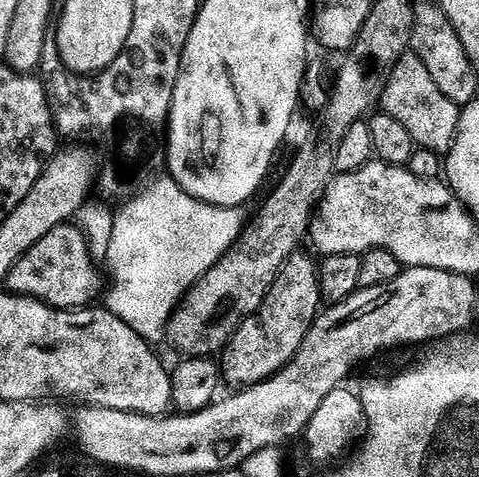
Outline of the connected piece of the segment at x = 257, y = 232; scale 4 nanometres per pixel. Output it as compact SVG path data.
M323 153L323 158L302 158L294 162L290 170L298 174L298 182L302 186L278 186L267 198L254 226L245 229L244 235L237 244L229 251L229 254L218 262L210 271L187 293L186 297L178 304L177 310L170 316L170 324L166 327L165 337L178 350L183 350L183 355L192 358L207 358L217 355L226 349L232 335L238 330L238 326L250 318L264 304L272 284L278 279L278 274L284 268L286 261L299 249L303 241L307 241L310 233L310 224L318 212L319 206L327 201L329 192L336 182L333 153Z

